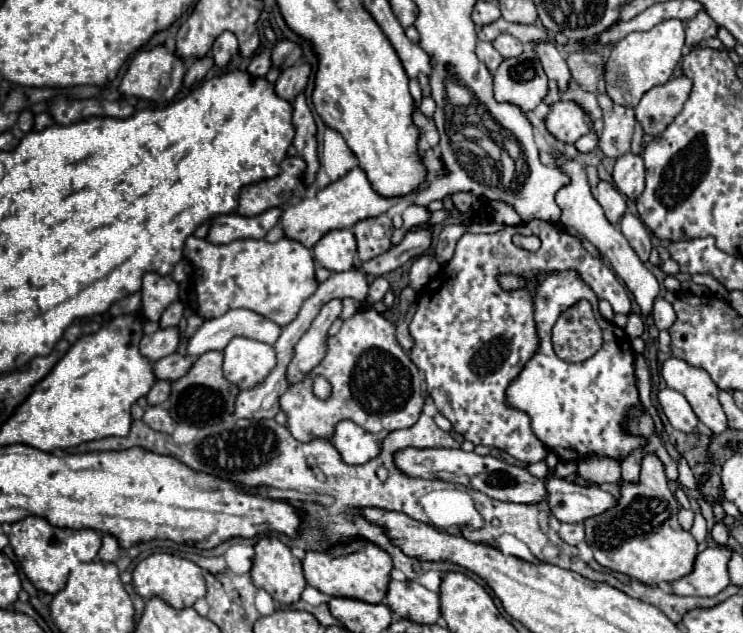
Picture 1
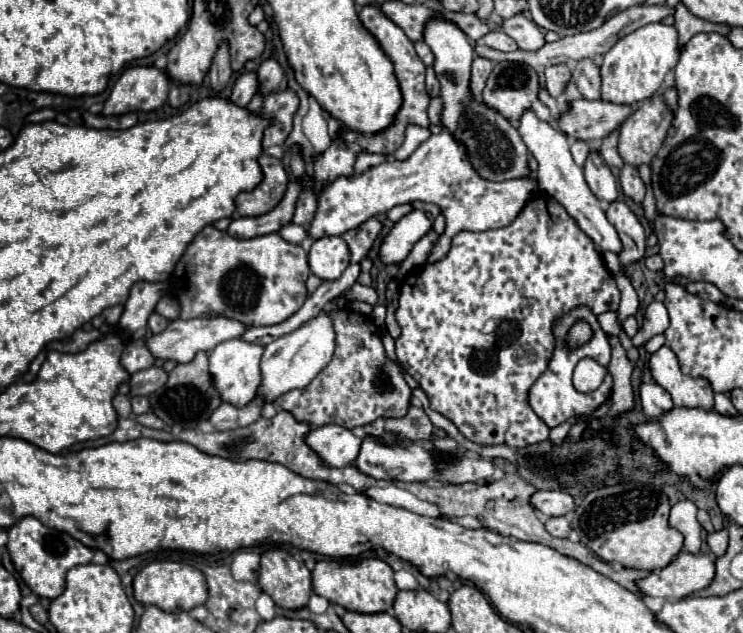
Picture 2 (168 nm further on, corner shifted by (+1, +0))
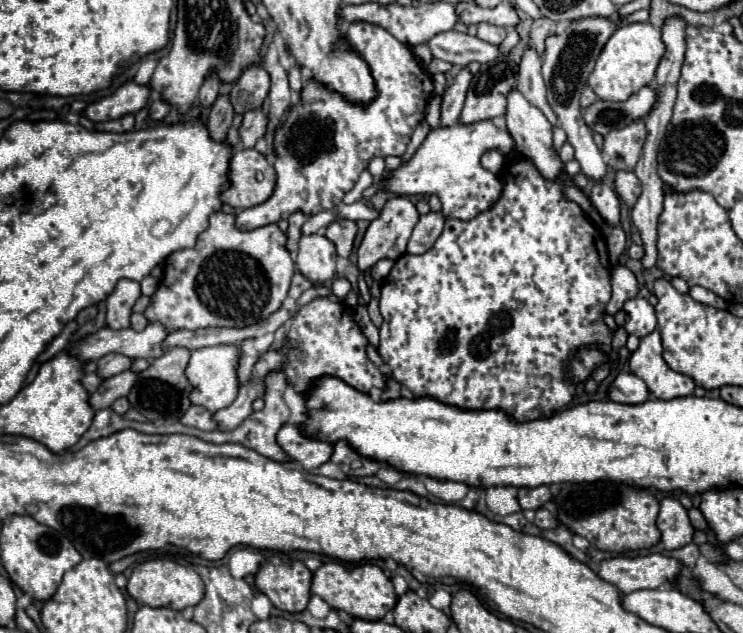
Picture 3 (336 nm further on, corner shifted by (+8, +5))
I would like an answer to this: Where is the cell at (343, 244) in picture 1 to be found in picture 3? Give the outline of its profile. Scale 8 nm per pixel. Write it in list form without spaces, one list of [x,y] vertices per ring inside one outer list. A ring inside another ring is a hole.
[[[322,234],[302,236],[298,242],[296,268],[314,284],[330,282],[336,274],[336,246]]]

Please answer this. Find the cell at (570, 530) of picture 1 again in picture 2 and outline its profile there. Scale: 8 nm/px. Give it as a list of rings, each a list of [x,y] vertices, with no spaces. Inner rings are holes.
[[[551,517],[545,523],[545,529],[553,535],[553,537],[567,537],[571,531],[571,525],[567,521],[567,517]]]

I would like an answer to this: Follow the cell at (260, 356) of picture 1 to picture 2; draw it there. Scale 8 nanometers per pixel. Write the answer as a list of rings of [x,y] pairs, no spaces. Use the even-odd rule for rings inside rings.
[[[229,339],[225,343],[219,343],[213,351],[209,351],[209,375],[221,397],[221,403],[243,407],[247,405],[247,401],[253,401],[257,387],[261,383],[261,371],[259,371],[261,355],[263,355],[261,345],[253,345],[241,339]]]

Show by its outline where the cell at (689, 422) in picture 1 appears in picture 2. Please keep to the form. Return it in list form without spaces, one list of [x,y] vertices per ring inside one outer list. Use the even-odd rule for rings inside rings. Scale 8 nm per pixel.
[[[641,383],[639,387],[639,401],[641,401],[641,411],[649,419],[659,419],[663,411],[673,409],[673,401],[669,393],[659,387],[657,383]]]

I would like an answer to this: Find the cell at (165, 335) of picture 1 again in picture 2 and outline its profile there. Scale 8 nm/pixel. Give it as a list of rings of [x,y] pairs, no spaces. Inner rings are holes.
[[[145,339],[131,341],[125,345],[123,355],[121,355],[121,365],[127,373],[137,373],[137,371],[149,369],[153,363],[155,363],[155,359],[149,353],[149,349],[145,347]]]

